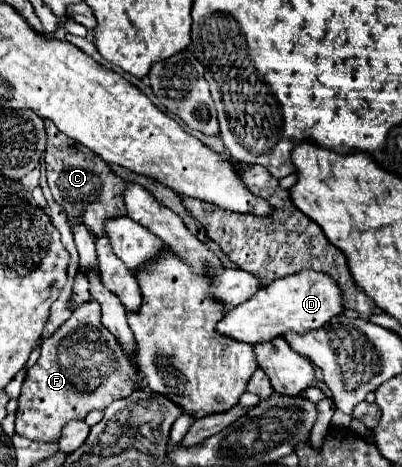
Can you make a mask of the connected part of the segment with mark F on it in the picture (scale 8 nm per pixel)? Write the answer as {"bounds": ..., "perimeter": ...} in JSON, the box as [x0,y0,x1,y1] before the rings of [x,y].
{"bounds":[16,301,132,443],"perimeter":[[[88,301],[78,305],[72,317],[50,337],[42,343],[38,363],[28,371],[22,393],[18,397],[18,411],[16,411],[16,433],[32,439],[32,441],[48,441],[56,443],[60,439],[62,427],[72,419],[84,419],[92,409],[104,411],[112,401],[128,397],[132,393],[132,365],[128,365],[128,357],[116,341],[104,341],[104,327],[100,323],[100,305],[96,301]]]}

